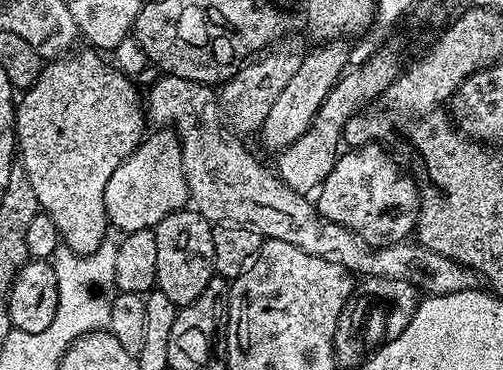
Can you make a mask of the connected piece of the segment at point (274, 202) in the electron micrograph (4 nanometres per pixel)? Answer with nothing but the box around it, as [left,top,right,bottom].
[145,76,477,296]

